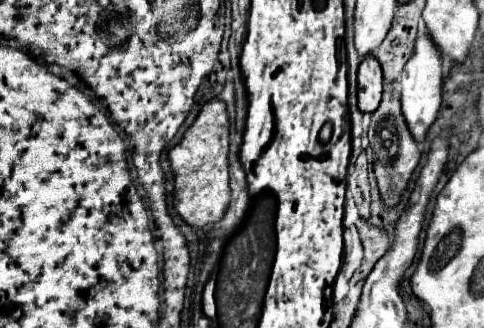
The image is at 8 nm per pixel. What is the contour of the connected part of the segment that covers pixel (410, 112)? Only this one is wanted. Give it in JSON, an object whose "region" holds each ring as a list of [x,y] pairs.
{"region":[[[420,33],[416,39],[416,47],[412,57],[404,67],[404,75],[400,77],[400,101],[402,101],[402,115],[412,137],[422,143],[426,139],[428,129],[438,117],[438,109],[442,103],[442,55],[438,47],[432,43],[428,33]]]}

